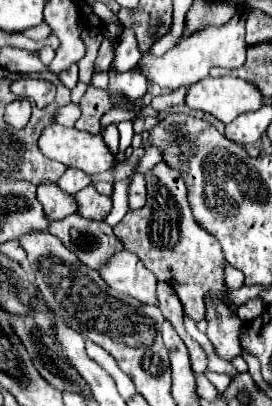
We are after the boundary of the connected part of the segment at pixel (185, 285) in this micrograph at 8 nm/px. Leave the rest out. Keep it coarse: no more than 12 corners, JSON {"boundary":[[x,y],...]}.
{"boundary":[[160,162],[146,204],[114,226],[184,312],[227,305],[226,260],[198,228],[180,174]]}

